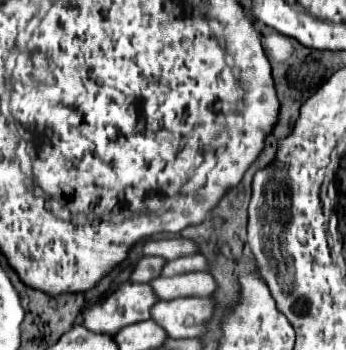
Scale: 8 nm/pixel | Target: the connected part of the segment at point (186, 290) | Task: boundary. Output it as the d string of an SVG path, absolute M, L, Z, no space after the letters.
M189 272L171 278L155 278L151 282L155 294L161 300L175 300L181 296L211 296L217 290L217 282L209 272Z

